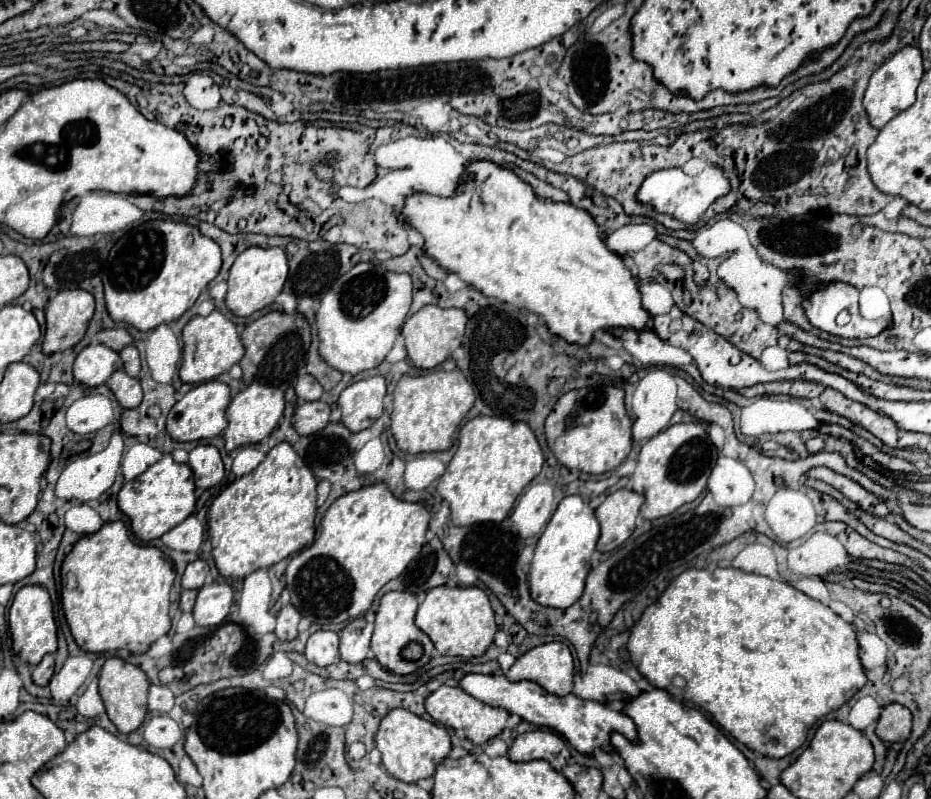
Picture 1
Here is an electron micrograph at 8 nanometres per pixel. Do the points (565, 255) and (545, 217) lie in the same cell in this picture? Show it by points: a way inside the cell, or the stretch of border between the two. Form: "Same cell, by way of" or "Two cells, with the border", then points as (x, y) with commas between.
Same cell, by way of (562, 236)

